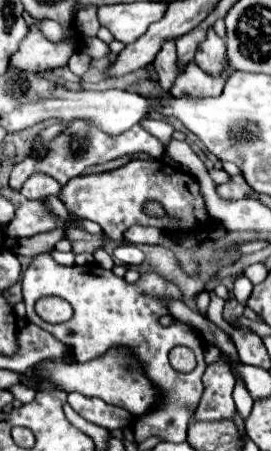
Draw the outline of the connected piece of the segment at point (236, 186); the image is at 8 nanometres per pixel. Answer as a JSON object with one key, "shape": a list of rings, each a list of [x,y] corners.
{"shape":[[[233,176],[229,184],[217,186],[217,192],[227,200],[237,200],[237,198],[245,198],[245,194],[251,192],[251,188],[249,184],[245,184],[243,176]]]}

